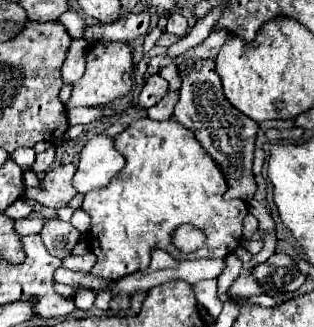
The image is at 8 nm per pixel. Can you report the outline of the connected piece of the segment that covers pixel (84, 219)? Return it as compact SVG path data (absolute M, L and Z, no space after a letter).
M78 208L78 210L74 210L74 216L70 218L70 224L76 226L76 230L80 230L80 232L88 232L88 228L90 228L90 216L84 214L82 208Z

